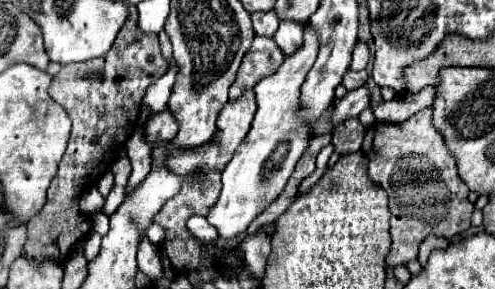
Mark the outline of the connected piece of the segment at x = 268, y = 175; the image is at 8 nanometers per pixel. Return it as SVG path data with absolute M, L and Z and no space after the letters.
M307 24L305 26L305 38L303 46L293 52L291 56L285 56L285 62L281 68L271 74L269 78L263 78L253 90L257 94L257 112L253 126L241 146L235 150L235 156L225 166L221 180L223 190L219 196L219 202L211 208L207 220L219 230L221 238L235 238L237 234L243 234L247 226L271 204L275 198L283 192L289 176L295 170L297 160L303 156L303 152L309 146L309 126L307 122L297 116L301 110L301 84L305 82L309 70L315 64L317 52L319 52L321 40L317 32Z

